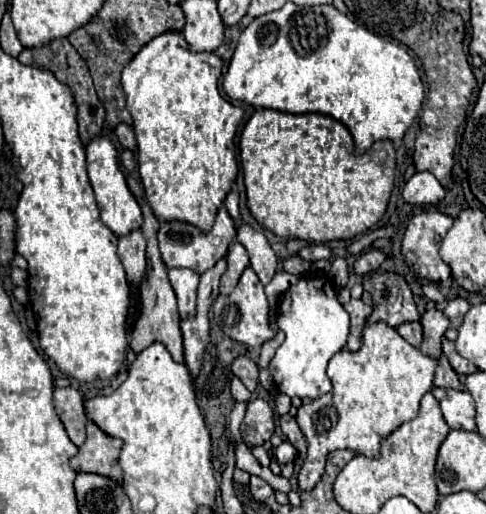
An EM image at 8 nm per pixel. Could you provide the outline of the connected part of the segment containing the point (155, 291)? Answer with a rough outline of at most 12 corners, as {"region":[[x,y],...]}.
{"region":[[127,177],[143,211],[147,269],[141,315],[131,331],[139,353],[161,341],[183,361],[175,291],[159,253],[159,219],[139,179]]}

